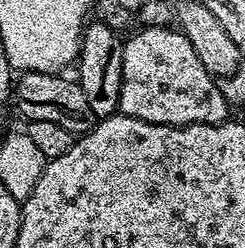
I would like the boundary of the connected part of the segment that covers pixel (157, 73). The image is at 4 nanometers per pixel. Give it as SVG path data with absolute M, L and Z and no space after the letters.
M150 25L142 28L127 44L122 44L121 50L123 60L121 61L121 97L119 98L118 114L128 115L129 117L137 117L137 121L149 121L157 125L165 125L166 127L187 127L191 123L222 123L228 118L227 107L229 101L221 93L221 89L217 89L217 85L213 85L213 77L209 77L209 73L205 73L205 65L201 65L201 57L197 57L197 53L193 49L193 45L189 45L189 41L184 37L182 30L174 29L170 26L152 27Z

